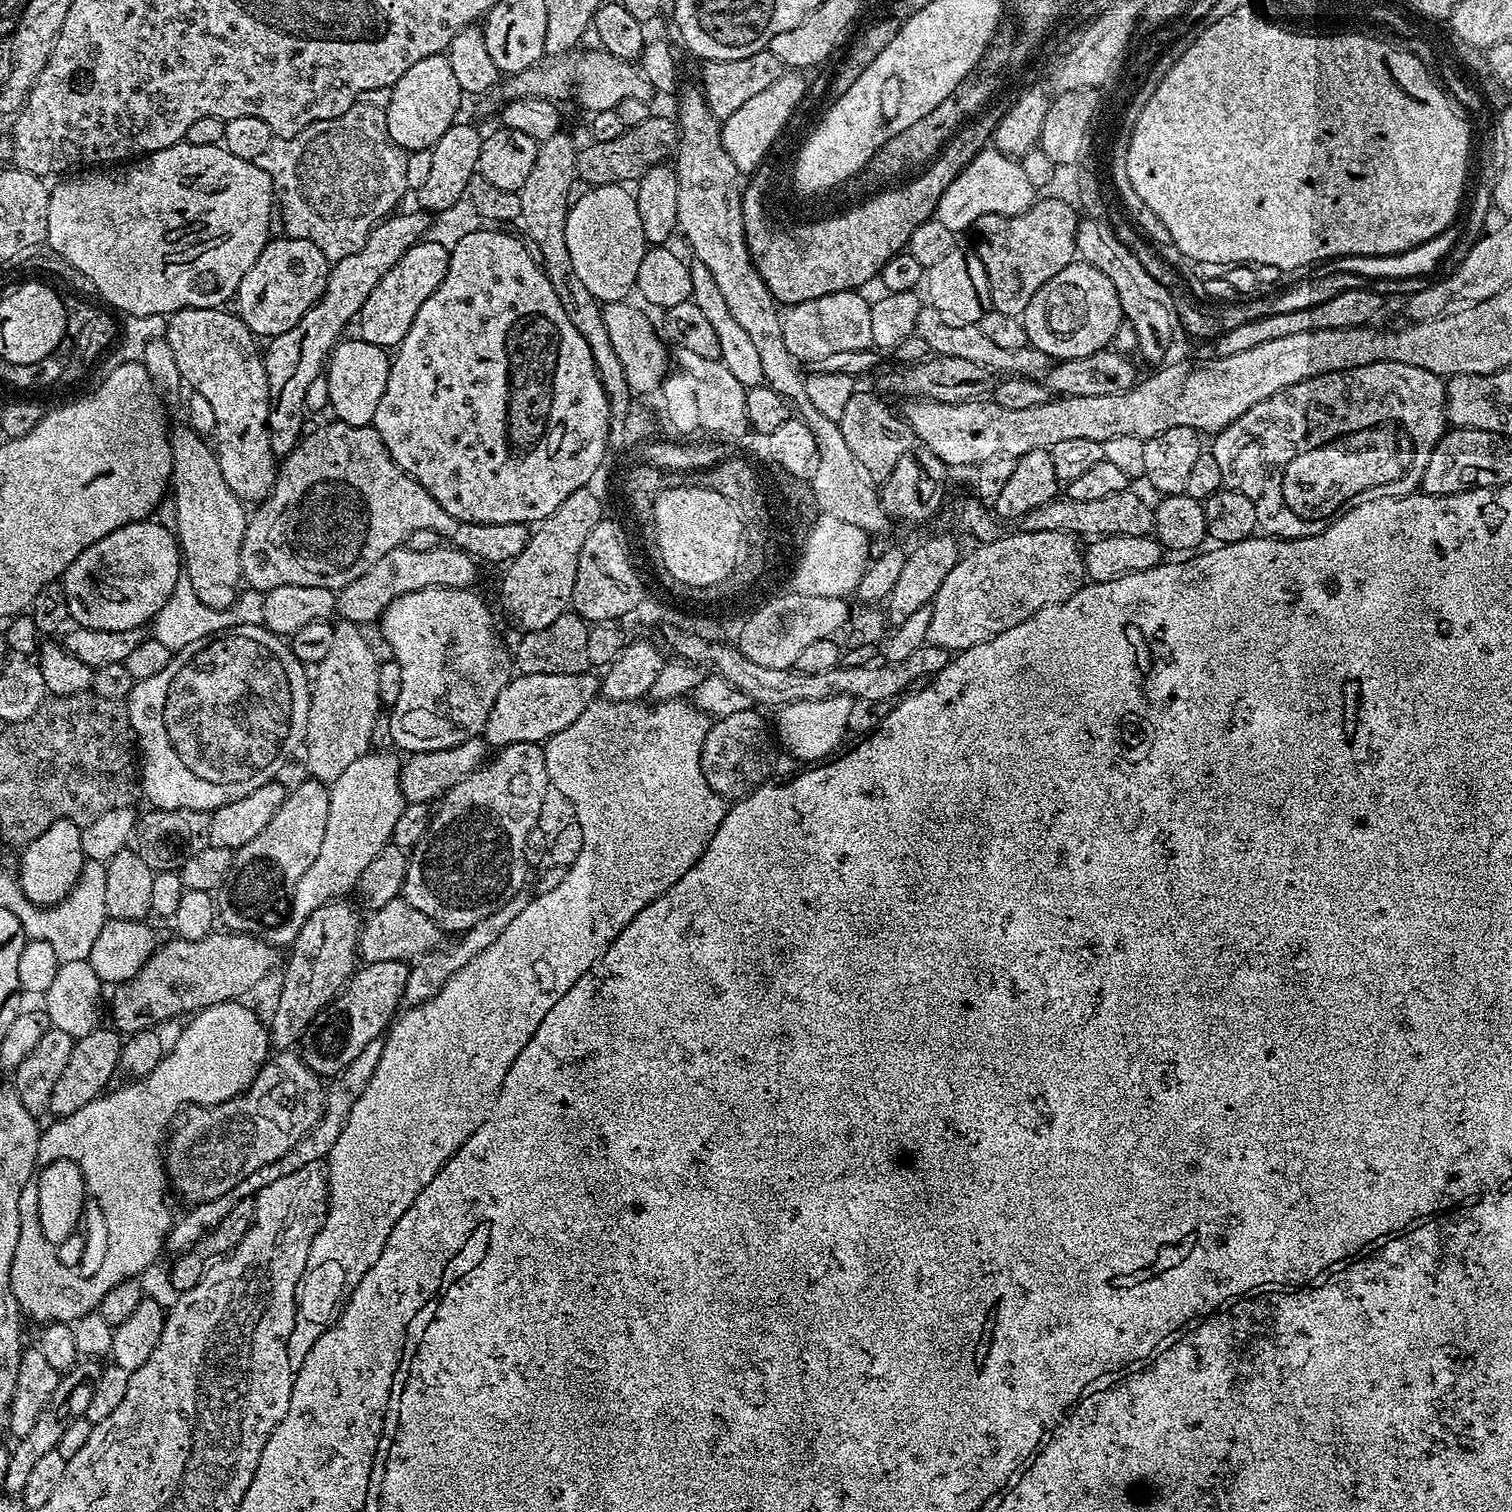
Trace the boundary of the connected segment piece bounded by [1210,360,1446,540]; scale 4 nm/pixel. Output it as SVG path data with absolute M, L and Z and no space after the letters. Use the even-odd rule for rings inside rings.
M1376 360L1372 364L1363 364L1357 368L1343 368L1337 372L1318 374L1314 378L1306 378L1302 382L1294 382L1292 386L1286 386L1282 390L1278 390L1270 398L1266 398L1262 402L1250 406L1250 410L1246 410L1246 414L1242 414L1242 418L1238 418L1230 426L1226 426L1222 431L1215 433L1213 440L1216 441L1210 444L1210 450L1214 454L1214 458L1218 458L1218 467L1222 469L1222 478L1224 479L1225 485L1233 488L1235 492L1246 494L1246 498L1250 498L1250 502L1254 502L1256 523L1259 531L1263 535L1275 536L1277 540L1306 538L1307 536L1313 536L1322 530L1326 530L1338 517L1346 514L1350 509L1358 506L1362 502L1370 502L1374 498L1382 498L1383 496L1411 496L1413 492L1419 489L1420 479L1426 470L1426 462L1430 460L1430 454L1434 450L1434 446L1443 438L1446 431L1444 386L1445 381L1441 377L1435 376L1430 370L1422 370L1418 366L1410 366L1406 362L1390 362L1389 360ZM1342 440L1344 440L1344 500L1340 500L1332 510L1328 510L1324 514L1318 514L1318 516L1304 516L1304 514L1296 512L1292 508L1292 504L1288 502L1288 498L1286 498L1286 478L1288 478L1288 472L1280 472L1280 468L1294 454L1296 456L1302 456L1306 452L1316 452L1316 450L1334 446L1334 444L1338 444Z

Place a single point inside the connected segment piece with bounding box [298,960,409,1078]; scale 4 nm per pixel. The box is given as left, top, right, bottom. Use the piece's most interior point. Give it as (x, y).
(365, 1007)

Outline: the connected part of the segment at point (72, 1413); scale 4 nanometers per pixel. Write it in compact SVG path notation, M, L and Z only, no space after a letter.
M84 1358L73 1364L67 1372L61 1375L54 1394L48 1400L46 1407L38 1414L38 1422L34 1422L30 1434L19 1437L15 1441L16 1449L14 1447L11 1449L6 1466L6 1478L2 1481L2 1488L5 1493L23 1493L26 1477L30 1474L34 1462L38 1462L38 1458L42 1458L42 1454L56 1451L56 1444L68 1426L68 1419L79 1417L90 1402L92 1387L95 1385L101 1369L101 1365L95 1359Z

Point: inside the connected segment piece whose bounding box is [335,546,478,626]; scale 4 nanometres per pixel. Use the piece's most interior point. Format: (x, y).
(363, 602)

